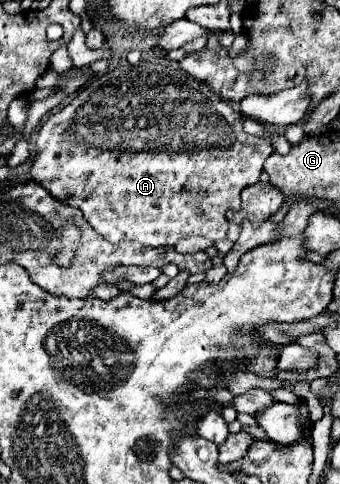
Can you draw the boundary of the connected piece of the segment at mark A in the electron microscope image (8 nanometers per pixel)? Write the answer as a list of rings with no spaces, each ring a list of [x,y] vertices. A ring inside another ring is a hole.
[[[139,62],[137,66],[127,64],[97,76],[65,108],[61,108],[59,112],[47,118],[47,122],[39,128],[37,142],[35,142],[35,160],[27,172],[27,178],[39,182],[63,204],[77,206],[83,212],[89,226],[97,234],[101,234],[105,240],[111,240],[111,242],[135,240],[135,242],[151,244],[151,246],[175,246],[181,236],[195,234],[215,242],[227,236],[227,222],[225,222],[227,210],[239,208],[241,190],[259,180],[259,174],[263,172],[263,162],[267,160],[267,156],[271,156],[271,150],[273,146],[267,138],[255,138],[243,130],[243,116],[233,106],[229,106],[221,98],[215,98],[205,84],[199,84],[195,78],[185,74],[177,62],[169,62],[169,64]]]

